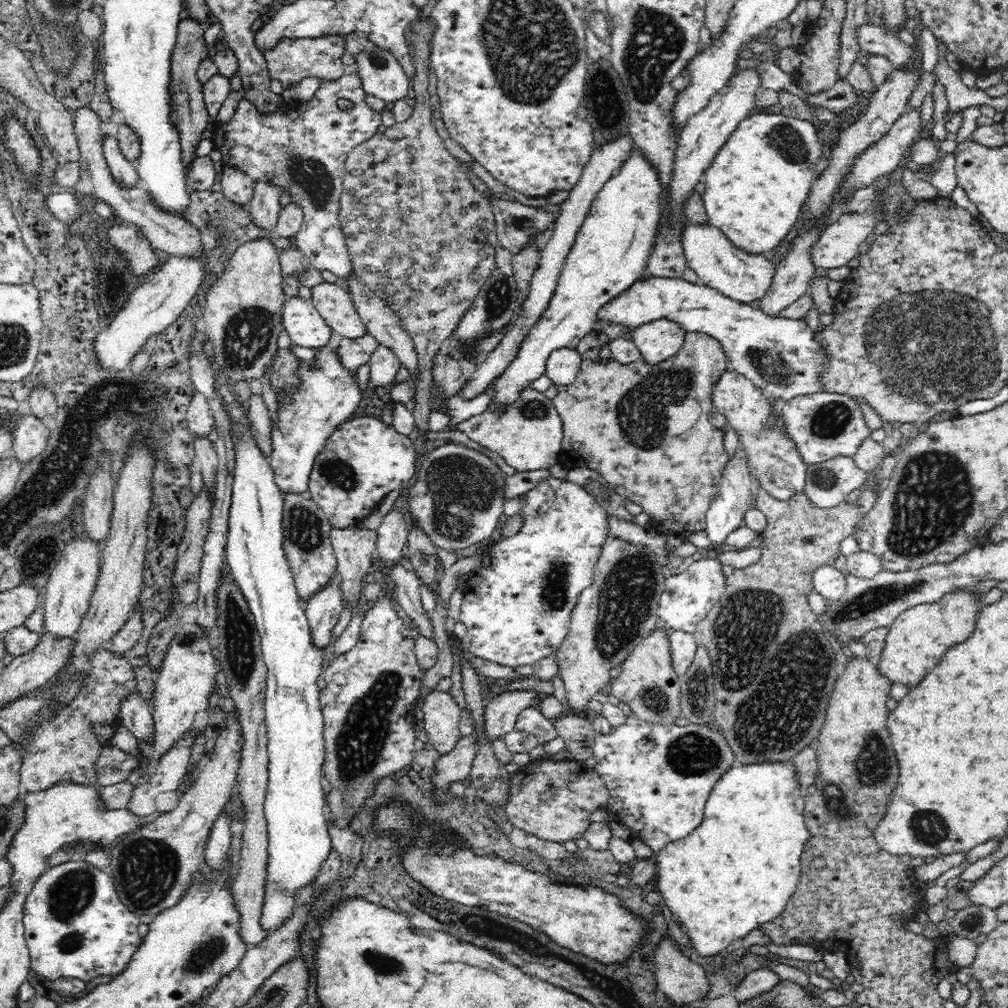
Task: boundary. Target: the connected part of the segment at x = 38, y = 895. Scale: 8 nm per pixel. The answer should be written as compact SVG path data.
M81 857L42 873L29 890L22 913L31 968L51 981L70 977L88 982L94 976L120 974L142 939L139 916L122 903L114 879Z

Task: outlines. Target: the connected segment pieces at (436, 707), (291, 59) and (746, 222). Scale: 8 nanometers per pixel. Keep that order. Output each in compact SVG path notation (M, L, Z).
M434 689L422 705L424 730L440 755L448 754L460 740L459 727L464 710L448 691Z
M339 34L318 38L282 38L276 46L264 53L270 78L278 79L284 89L296 86L302 78L337 79L345 73L343 62L346 42Z
M765 110L754 111L748 118L742 120L736 130L729 135L724 146L720 148L713 164L704 172L705 190L701 197L708 215L709 224L719 228L719 230L734 244L742 250L749 251L752 254L760 254L768 250L776 248L793 229L796 224L804 201L807 199L814 176L816 176L816 165L822 154L822 144L820 131L815 127L813 122L808 120L799 120L792 116L784 116L784 114L772 114Z

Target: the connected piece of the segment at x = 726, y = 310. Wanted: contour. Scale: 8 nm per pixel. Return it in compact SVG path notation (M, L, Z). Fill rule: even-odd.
M651 278L633 284L599 310L596 314L596 322L600 322L600 319L614 320L616 323L627 324L631 326L631 330L634 330L641 324L664 316L680 323L688 333L701 332L716 338L725 352L729 369L748 378L771 399L785 402L791 398L806 397L823 389L826 390L826 380L823 379L823 375L828 368L828 353L804 319L772 317L762 312L762 309L754 310L752 304L732 300L719 290L699 283L691 283L683 278Z

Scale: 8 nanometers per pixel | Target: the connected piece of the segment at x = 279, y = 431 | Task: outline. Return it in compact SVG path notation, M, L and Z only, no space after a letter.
M322 346L314 351L314 364L302 362L299 369L303 384L287 404L284 400L278 401L278 422L272 422L272 454L268 459L277 488L285 495L302 494L309 490L308 482L315 458L326 448L332 432L351 418L362 399L356 374L341 365L333 350Z

